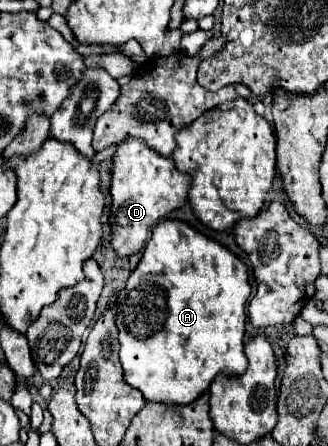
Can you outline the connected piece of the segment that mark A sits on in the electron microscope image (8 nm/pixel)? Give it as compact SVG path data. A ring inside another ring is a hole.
M165 220L161 224L157 224L153 228L153 236L145 246L143 258L139 262L139 266L131 272L127 286L123 288L123 292L117 296L117 304L115 304L115 312L117 312L117 330L119 330L119 358L121 358L121 366L123 366L123 376L125 382L137 390L141 390L143 398L147 402L163 402L169 406L179 406L179 404L191 404L193 400L197 400L203 392L209 390L211 382L215 380L217 374L225 374L225 376L241 376L247 368L247 358L243 352L243 336L245 336L245 304L247 298L251 294L251 286L249 286L249 274L245 264L233 256L225 246L209 240L207 236L199 234L197 230L193 230L191 226L187 226L185 222L179 220Z

